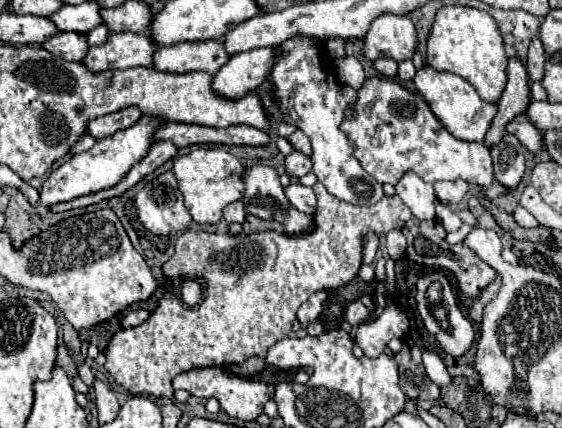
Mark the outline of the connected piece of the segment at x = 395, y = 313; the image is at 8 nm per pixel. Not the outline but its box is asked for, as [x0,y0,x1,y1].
[356,304,410,358]

